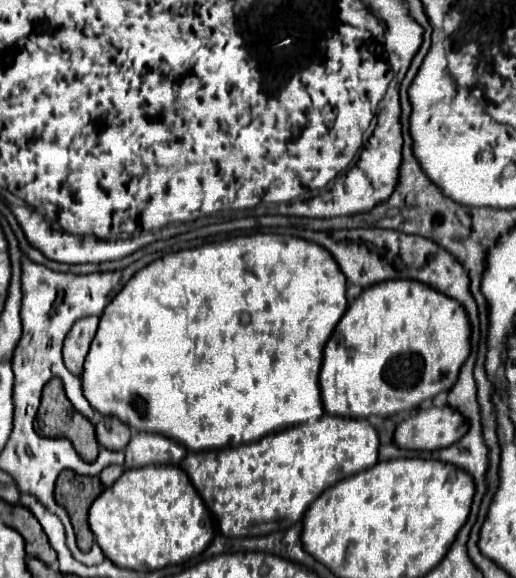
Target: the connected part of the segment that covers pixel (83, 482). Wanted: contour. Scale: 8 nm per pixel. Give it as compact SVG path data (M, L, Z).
M64 470L58 476L54 492L56 502L68 510L72 526L76 528L76 540L80 544L80 550L90 550L94 544L94 534L88 526L88 510L102 490L104 486L98 476L80 476L72 470Z

